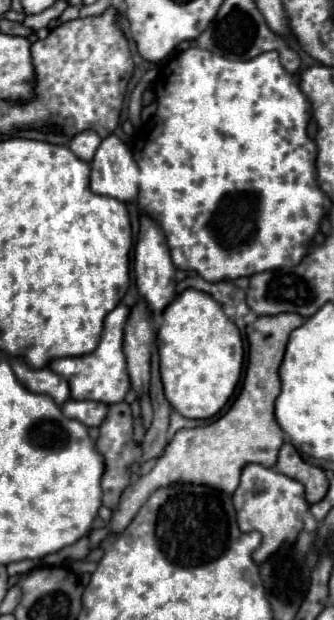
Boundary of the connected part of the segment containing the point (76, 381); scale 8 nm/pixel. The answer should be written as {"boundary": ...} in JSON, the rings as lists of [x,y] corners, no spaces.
{"boundary":[[[118,304],[104,320],[104,332],[100,338],[98,348],[94,354],[80,356],[80,358],[58,358],[52,360],[50,368],[64,376],[72,388],[72,398],[74,400],[96,400],[104,404],[116,404],[122,402],[130,390],[130,380],[126,374],[126,358],[124,358],[124,326],[130,316],[130,308],[124,304]]]}

